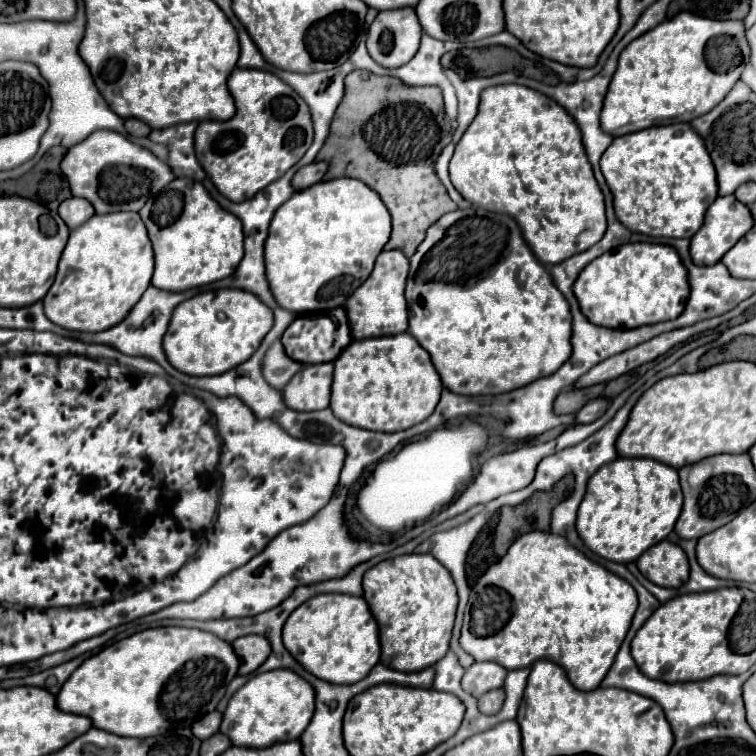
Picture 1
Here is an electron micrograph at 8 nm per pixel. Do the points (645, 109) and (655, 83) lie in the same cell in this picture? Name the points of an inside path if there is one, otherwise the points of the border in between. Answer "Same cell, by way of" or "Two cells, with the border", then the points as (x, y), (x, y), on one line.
Same cell, by way of (658, 100)

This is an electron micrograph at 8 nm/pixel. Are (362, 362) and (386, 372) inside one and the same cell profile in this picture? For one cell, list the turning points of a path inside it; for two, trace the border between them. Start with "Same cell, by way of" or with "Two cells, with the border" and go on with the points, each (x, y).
Same cell, by way of (382, 363)

